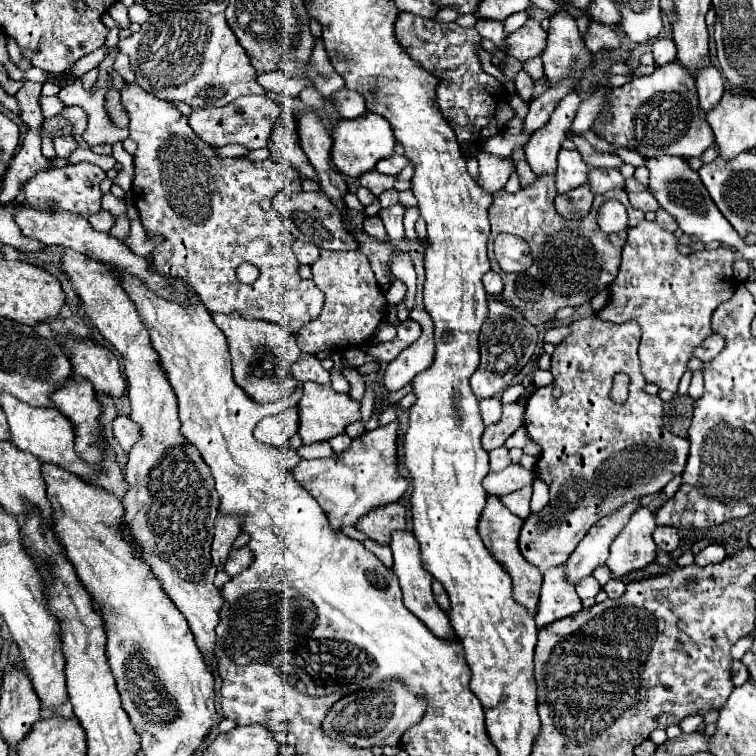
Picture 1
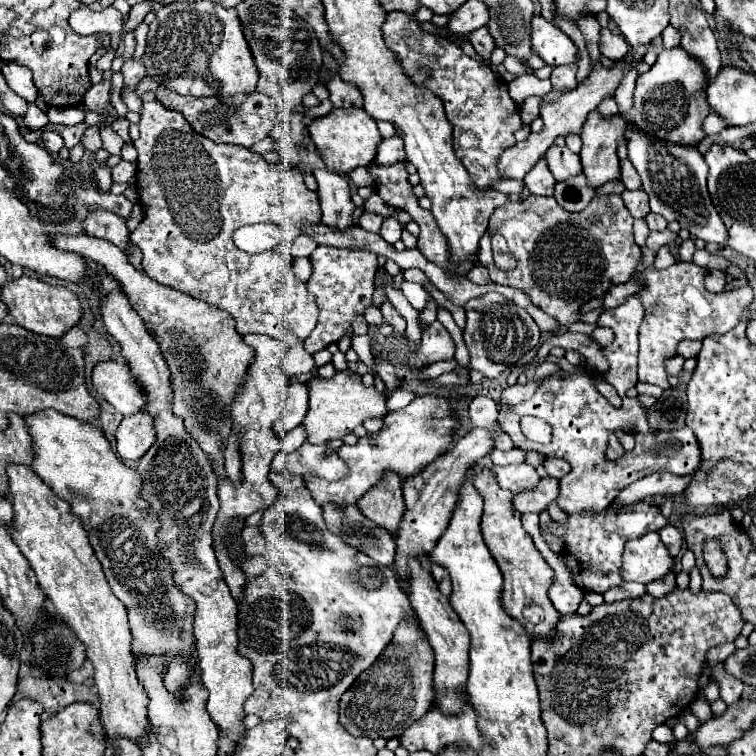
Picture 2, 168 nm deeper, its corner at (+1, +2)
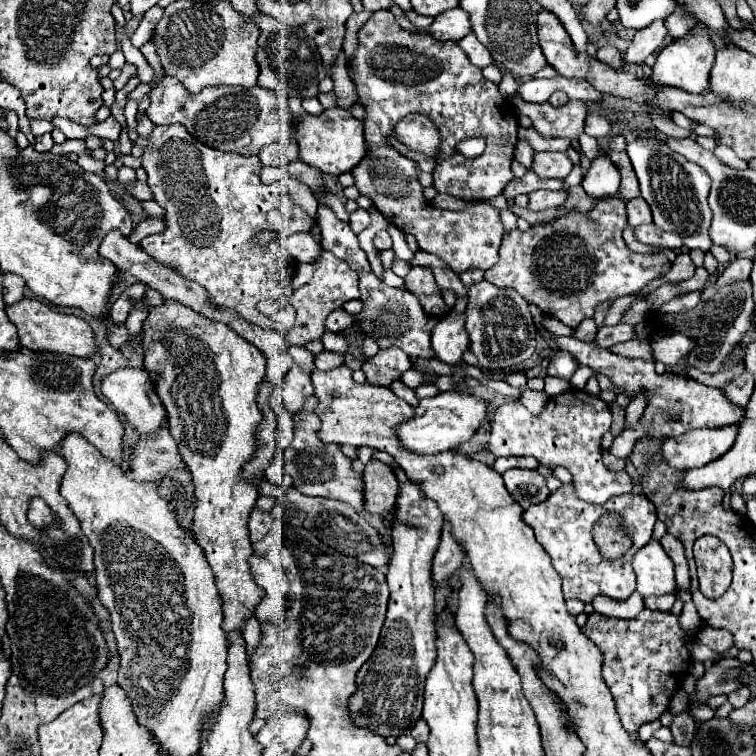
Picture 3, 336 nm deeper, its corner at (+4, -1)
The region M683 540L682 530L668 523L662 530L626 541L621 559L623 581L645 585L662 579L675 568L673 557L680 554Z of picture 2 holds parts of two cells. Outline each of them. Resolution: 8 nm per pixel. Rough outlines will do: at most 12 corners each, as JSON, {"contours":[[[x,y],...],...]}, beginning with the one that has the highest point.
{"contours":[[[667,524],[658,531],[670,557],[683,545],[682,530]],[[658,531],[626,541],[623,581],[648,584],[675,567]]]}

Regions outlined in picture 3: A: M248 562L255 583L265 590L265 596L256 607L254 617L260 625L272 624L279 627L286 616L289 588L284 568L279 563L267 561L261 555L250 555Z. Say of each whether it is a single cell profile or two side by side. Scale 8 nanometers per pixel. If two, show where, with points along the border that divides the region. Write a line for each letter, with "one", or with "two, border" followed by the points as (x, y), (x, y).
A: one

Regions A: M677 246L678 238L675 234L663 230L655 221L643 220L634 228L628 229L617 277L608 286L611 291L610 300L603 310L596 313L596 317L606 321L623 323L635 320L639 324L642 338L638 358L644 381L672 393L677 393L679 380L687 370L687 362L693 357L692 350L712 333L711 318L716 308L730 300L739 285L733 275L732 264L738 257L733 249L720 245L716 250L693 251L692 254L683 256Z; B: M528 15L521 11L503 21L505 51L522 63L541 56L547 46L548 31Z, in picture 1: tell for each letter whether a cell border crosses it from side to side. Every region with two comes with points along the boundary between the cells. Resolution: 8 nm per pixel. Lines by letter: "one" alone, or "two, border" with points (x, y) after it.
A: one
B: two, border (529, 19), (506, 38), (504, 47)

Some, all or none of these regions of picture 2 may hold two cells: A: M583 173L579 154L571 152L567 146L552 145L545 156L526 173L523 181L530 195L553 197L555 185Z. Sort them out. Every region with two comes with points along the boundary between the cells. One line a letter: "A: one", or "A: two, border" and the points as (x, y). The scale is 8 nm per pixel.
A: two, border (545, 156), (546, 165), (557, 182)

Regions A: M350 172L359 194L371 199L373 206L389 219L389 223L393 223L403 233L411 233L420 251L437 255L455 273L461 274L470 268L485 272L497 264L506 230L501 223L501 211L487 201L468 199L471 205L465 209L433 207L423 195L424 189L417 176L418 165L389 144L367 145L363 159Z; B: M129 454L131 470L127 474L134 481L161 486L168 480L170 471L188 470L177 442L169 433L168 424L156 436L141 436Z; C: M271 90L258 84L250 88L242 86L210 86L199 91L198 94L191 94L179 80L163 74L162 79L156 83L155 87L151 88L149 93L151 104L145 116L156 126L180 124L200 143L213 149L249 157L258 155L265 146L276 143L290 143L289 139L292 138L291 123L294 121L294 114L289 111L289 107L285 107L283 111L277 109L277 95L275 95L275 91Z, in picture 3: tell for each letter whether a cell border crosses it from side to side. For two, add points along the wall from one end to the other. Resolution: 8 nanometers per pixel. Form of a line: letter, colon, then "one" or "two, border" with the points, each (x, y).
A: one
B: one
C: one

